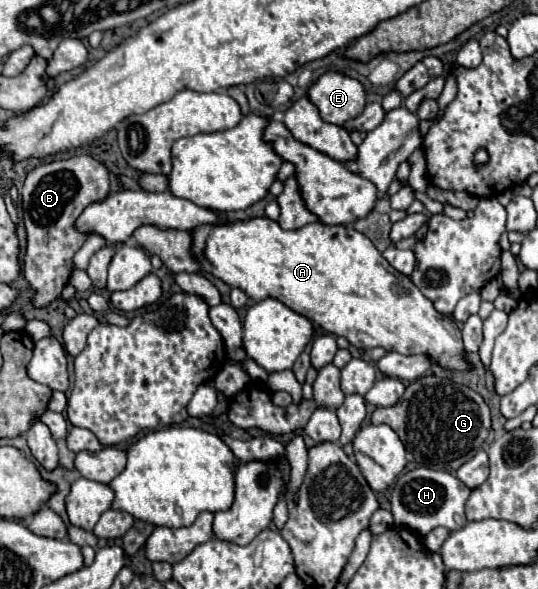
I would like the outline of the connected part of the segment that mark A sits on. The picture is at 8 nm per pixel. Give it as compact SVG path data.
M252 218L230 222L228 226L200 226L192 238L192 252L202 264L202 270L230 286L242 288L252 300L276 298L334 336L346 338L356 348L366 350L380 346L386 352L402 352L406 356L426 352L426 356L434 356L434 364L446 370L470 370L466 352L462 352L462 332L456 322L440 314L434 304L422 296L414 282L396 272L376 246L352 226L326 226L322 222L314 222L298 230L282 230L278 222L270 218Z

